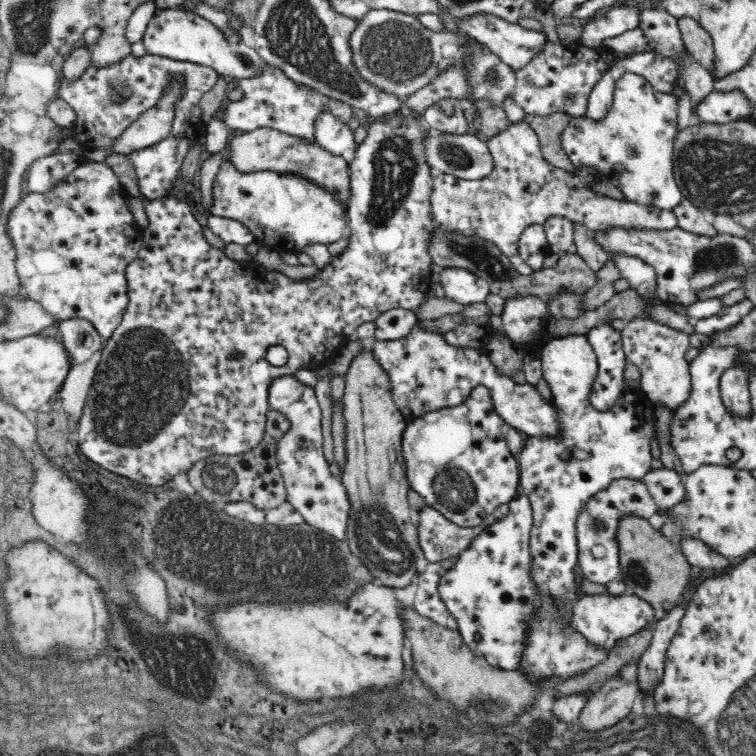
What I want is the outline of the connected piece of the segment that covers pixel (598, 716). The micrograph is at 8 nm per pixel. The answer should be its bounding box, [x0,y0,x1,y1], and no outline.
[578,662,638,734]

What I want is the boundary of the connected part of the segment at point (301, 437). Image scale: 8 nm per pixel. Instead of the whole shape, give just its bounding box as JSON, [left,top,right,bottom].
[268,376,352,542]

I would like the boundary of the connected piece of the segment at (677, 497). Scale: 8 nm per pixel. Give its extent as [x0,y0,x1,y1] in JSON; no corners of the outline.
[644,470,686,512]

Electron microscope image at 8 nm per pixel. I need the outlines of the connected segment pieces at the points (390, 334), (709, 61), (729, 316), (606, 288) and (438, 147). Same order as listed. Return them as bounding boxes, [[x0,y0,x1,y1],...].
[[376,310,418,342],[678,18,716,76],[696,298,754,336],[584,258,622,312],[424,128,494,180]]

